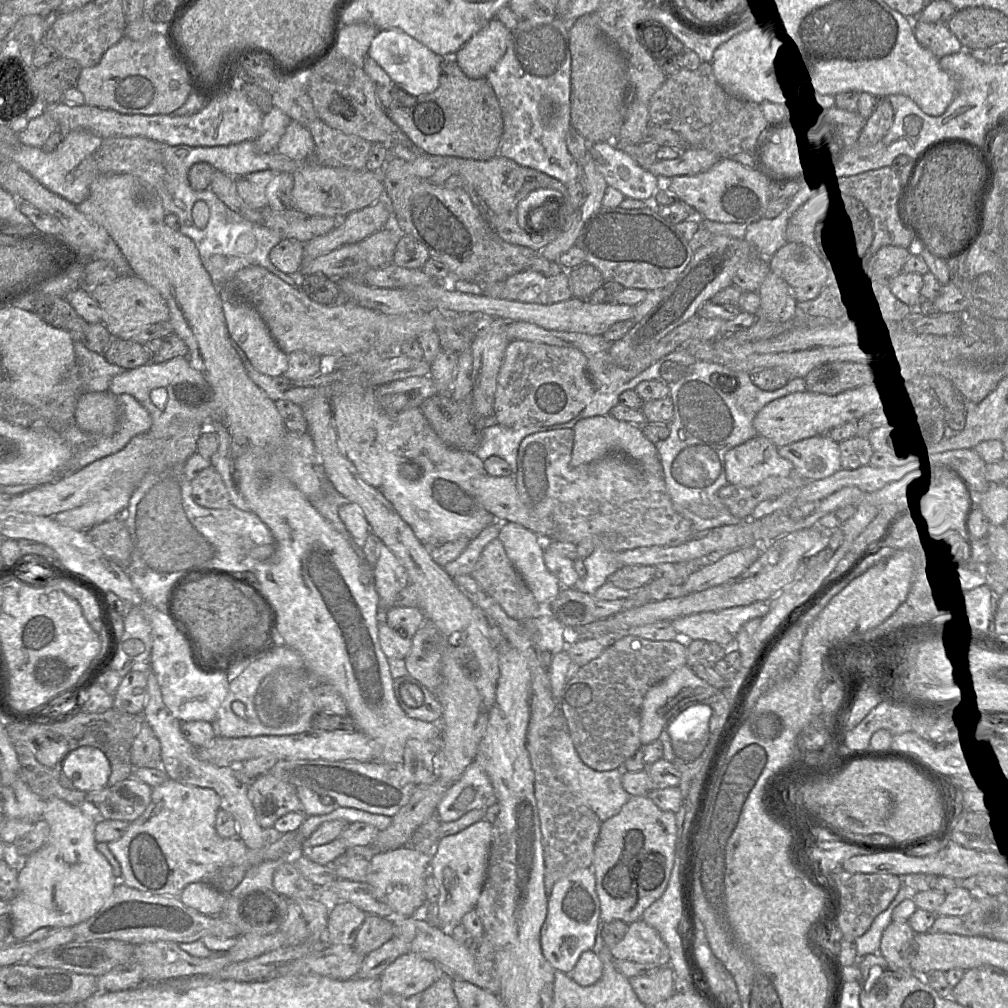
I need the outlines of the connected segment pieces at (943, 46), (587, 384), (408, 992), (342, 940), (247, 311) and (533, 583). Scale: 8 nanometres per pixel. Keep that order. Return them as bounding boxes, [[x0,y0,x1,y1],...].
[[912,20,963,59],[494,341,596,429],[378,952,440,998],[326,901,367,947],[222,295,288,376],[498,521,561,607]]

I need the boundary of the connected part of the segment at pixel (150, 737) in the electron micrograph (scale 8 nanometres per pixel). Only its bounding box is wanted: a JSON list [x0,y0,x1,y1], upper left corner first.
[131,720,160,768]

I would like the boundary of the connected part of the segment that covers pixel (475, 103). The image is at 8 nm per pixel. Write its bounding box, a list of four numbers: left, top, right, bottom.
[385,57,504,160]

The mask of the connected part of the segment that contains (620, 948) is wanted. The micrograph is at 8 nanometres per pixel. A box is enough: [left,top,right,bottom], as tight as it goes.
[610,919,670,967]

